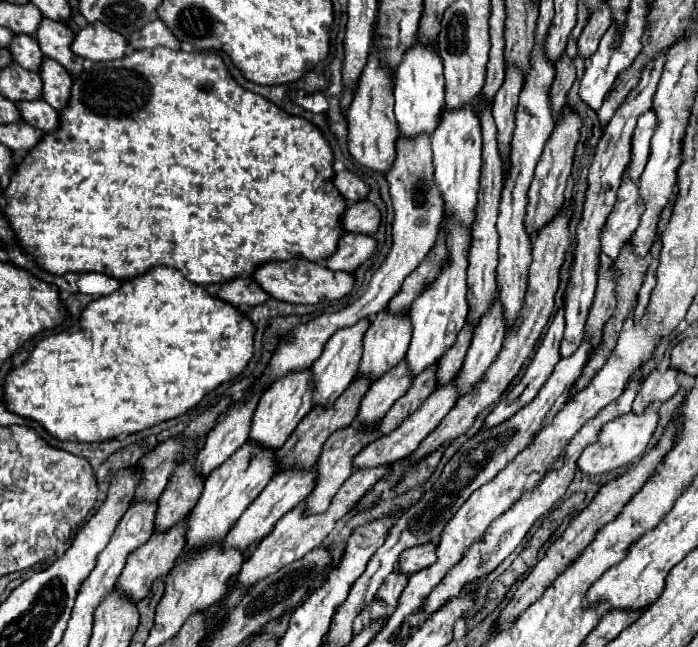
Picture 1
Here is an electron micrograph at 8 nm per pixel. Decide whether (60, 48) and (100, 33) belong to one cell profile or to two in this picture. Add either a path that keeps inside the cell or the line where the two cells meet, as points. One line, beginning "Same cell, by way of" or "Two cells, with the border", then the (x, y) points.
Two cells, with the border (75, 33), (75, 38), (71, 45), (72, 52), (74, 52), (76, 56), (85, 59), (85, 61)

